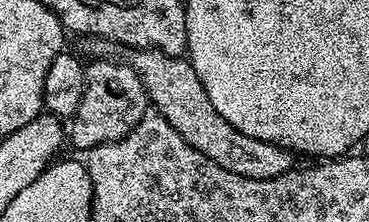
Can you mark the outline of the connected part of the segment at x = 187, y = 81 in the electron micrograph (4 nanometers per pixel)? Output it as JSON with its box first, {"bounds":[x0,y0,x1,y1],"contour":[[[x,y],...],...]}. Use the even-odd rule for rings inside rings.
{"bounds":[130,50,297,180],"contour":[[[132,50],[130,56],[132,56],[130,64],[144,79],[149,103],[171,124],[174,132],[178,132],[178,136],[182,136],[182,140],[186,140],[186,144],[198,148],[198,152],[202,152],[202,156],[210,156],[210,160],[214,160],[214,164],[222,164],[222,168],[226,168],[226,172],[234,172],[238,176],[246,176],[250,180],[270,180],[271,178],[280,178],[297,165],[297,155],[292,151],[270,144],[266,140],[254,140],[254,136],[246,136],[246,132],[238,132],[238,128],[234,128],[234,124],[230,124],[230,120],[218,116],[218,108],[214,108],[214,104],[210,104],[210,96],[206,96],[206,88],[202,84],[202,80],[198,80],[192,63],[188,61],[187,57],[164,54],[160,50]]]}

